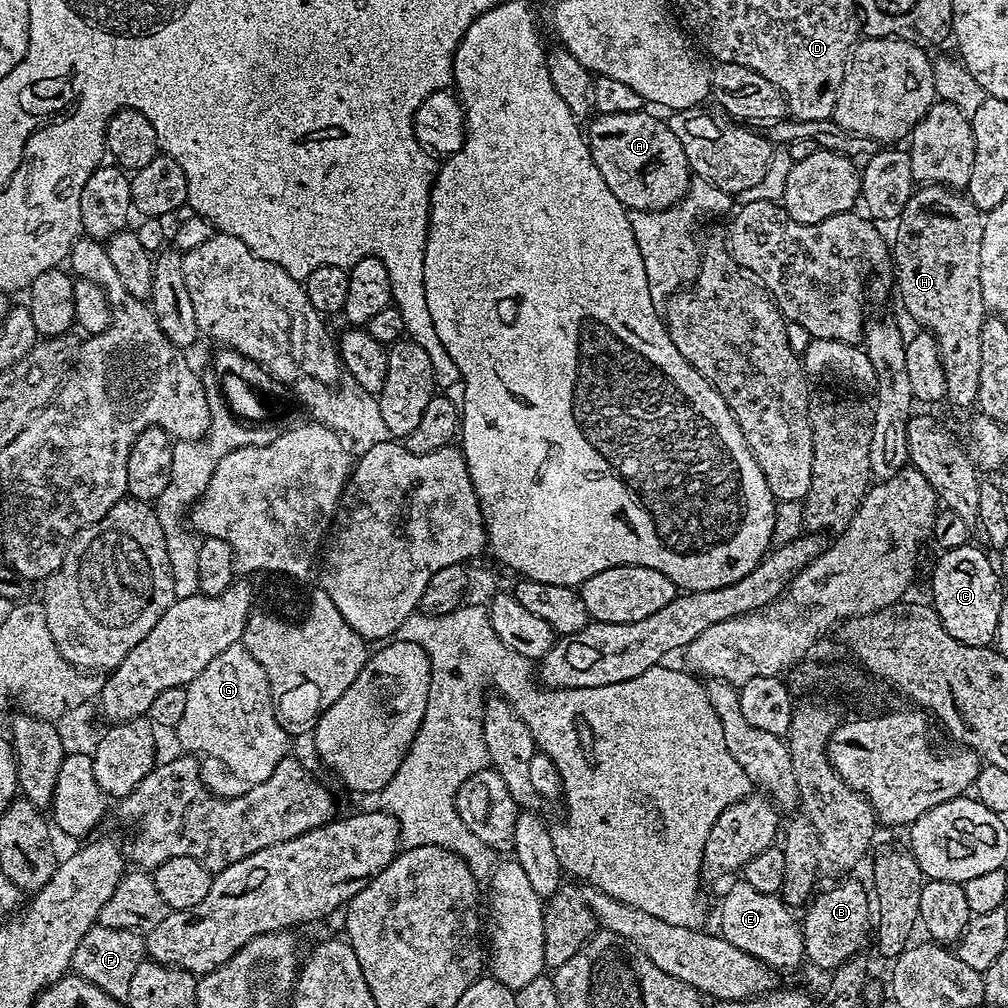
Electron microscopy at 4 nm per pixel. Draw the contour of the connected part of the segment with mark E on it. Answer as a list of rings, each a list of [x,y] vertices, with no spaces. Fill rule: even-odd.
[[[737,879],[737,884],[728,888],[724,901],[720,904],[719,935],[724,937],[730,946],[738,946],[738,950],[746,950],[746,954],[754,954],[777,970],[796,968],[805,959],[804,929],[801,921],[792,917],[793,909],[781,900],[779,895],[762,894],[762,890],[754,890],[744,879]]]

